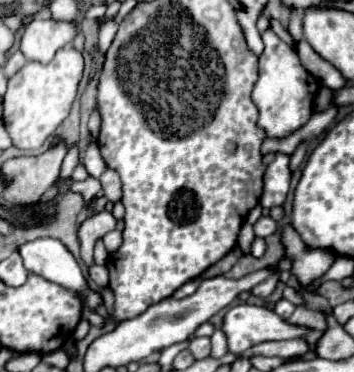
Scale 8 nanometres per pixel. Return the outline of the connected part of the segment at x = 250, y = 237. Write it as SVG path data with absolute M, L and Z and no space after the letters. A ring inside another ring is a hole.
M245 222L245 224L243 224L243 228L241 228L241 232L239 232L239 242L237 242L243 254L249 254L249 252L251 252L249 248L251 248L251 242L253 242L253 240L255 240L253 226L251 226L249 222Z

